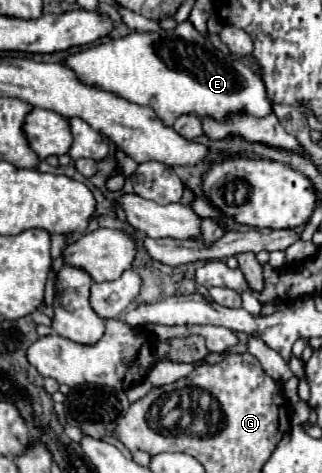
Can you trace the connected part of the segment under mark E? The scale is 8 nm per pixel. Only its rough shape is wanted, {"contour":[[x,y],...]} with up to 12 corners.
{"contour":[[190,21],[68,55],[88,87],[178,115],[266,117],[262,79]]}

